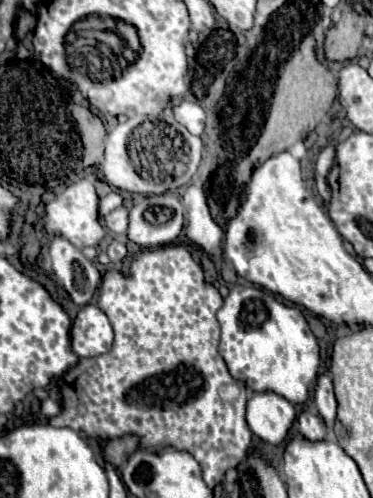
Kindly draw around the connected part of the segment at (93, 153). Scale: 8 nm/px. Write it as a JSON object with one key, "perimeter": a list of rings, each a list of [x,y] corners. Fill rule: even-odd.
{"perimeter":[[[82,105],[72,107],[72,117],[78,125],[80,139],[84,143],[84,165],[98,167],[104,155],[104,137],[106,137],[102,121]]]}

